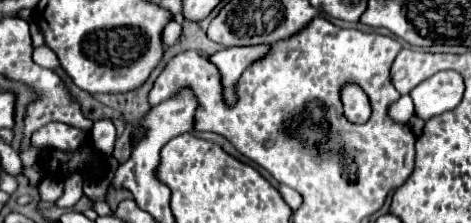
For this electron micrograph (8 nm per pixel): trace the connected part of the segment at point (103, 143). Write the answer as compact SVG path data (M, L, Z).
M108 118L96 120L94 128L92 128L92 146L102 156L110 156L112 148L114 148L114 140L116 140L116 128L114 128L112 120L108 120Z

